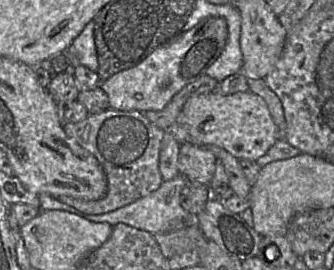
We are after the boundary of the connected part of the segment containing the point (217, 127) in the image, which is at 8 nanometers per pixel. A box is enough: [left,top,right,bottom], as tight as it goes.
[176,90,280,161]

